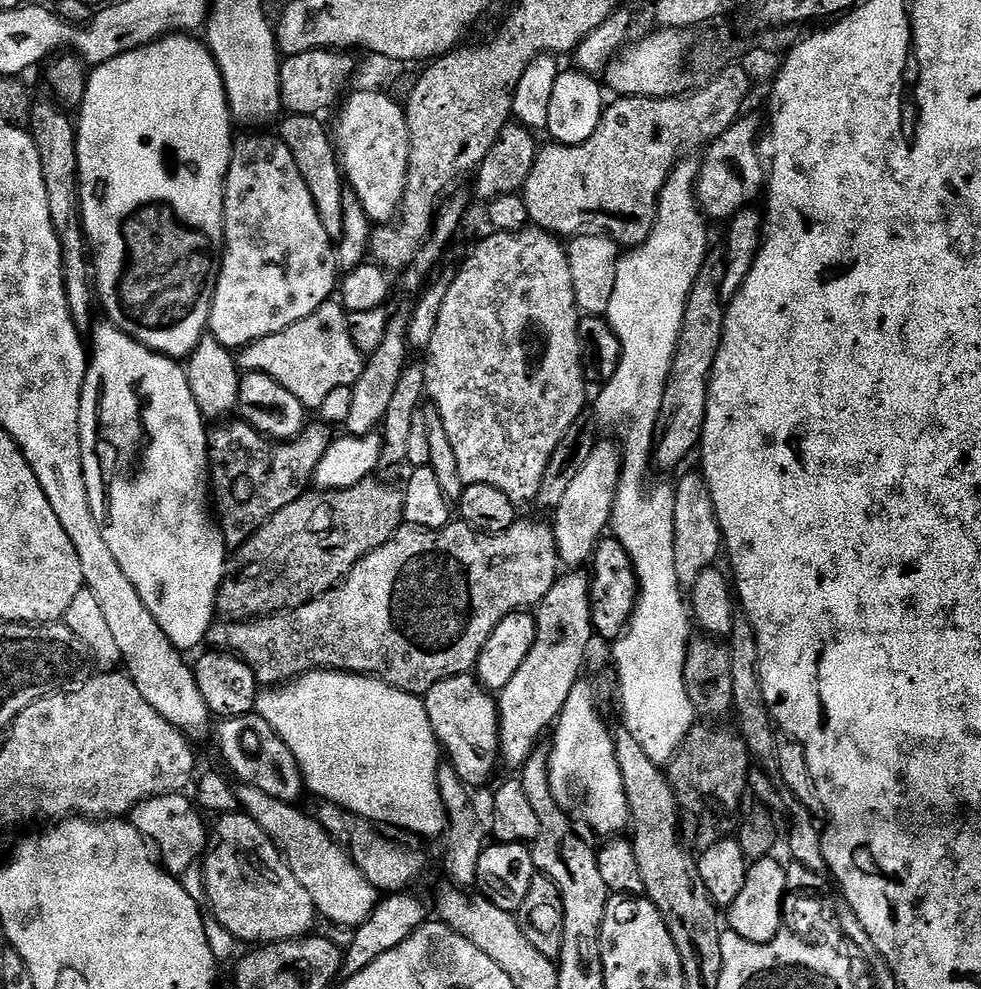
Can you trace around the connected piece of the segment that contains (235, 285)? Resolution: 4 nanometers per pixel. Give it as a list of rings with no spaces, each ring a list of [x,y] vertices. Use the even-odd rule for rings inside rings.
[[[244,134],[232,145],[232,157],[230,158],[230,170],[224,183],[224,255],[220,261],[220,273],[216,276],[216,289],[212,299],[212,309],[208,319],[207,331],[222,346],[229,350],[239,350],[247,344],[258,342],[270,334],[278,334],[286,330],[286,326],[294,326],[294,322],[302,322],[314,310],[318,310],[327,300],[333,299],[338,288],[338,265],[336,263],[336,249],[334,242],[326,230],[322,227],[322,218],[318,218],[318,210],[314,206],[314,198],[310,198],[310,190],[294,162],[294,154],[290,154],[290,146],[282,142],[279,135],[256,136],[260,134]]]

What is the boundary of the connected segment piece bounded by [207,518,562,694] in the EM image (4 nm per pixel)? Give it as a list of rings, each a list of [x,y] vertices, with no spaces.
[[[520,518],[517,519],[514,526],[510,526],[508,532],[499,534],[479,532],[463,522],[449,522],[445,528],[438,530],[404,526],[400,531],[395,532],[385,544],[378,546],[373,552],[365,554],[336,587],[326,594],[322,594],[318,599],[311,600],[301,608],[294,608],[287,614],[245,618],[239,622],[213,623],[211,630],[208,631],[207,643],[216,650],[229,648],[240,659],[246,661],[252,673],[256,675],[257,685],[260,686],[283,686],[298,676],[305,676],[308,672],[350,672],[357,676],[375,676],[376,679],[384,680],[390,686],[403,692],[423,694],[430,690],[430,686],[438,686],[438,682],[442,682],[442,678],[454,678],[471,673],[482,654],[482,646],[486,646],[486,638],[490,638],[490,634],[494,634],[498,622],[502,622],[502,618],[515,612],[535,609],[542,602],[542,598],[546,598],[546,594],[550,594],[550,590],[556,585],[561,572],[562,565],[554,538],[554,530],[551,523],[545,521],[543,524],[540,520],[532,521]]]

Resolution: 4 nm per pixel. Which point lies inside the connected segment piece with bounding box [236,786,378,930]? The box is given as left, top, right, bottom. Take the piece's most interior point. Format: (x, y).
(339, 890)

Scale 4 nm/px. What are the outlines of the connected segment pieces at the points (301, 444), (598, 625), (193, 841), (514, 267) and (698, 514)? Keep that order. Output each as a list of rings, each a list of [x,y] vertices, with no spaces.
[[[323,422],[309,423],[299,436],[283,442],[273,442],[261,436],[249,424],[235,423],[228,424],[225,428],[213,427],[208,433],[210,496],[215,501],[220,531],[223,532],[225,545],[228,546],[246,543],[271,516],[278,514],[278,510],[290,506],[290,502],[309,491],[310,485],[316,479],[318,462],[322,462],[322,454],[326,454],[334,439],[333,429]]]
[[[614,538],[601,539],[590,561],[590,610],[592,611],[592,630],[597,637],[607,642],[619,640],[620,635],[628,629],[628,623],[636,609],[636,599],[640,597],[640,585],[636,582],[636,571],[630,554]]]
[[[178,792],[155,796],[137,804],[130,813],[130,822],[148,841],[160,867],[177,878],[183,877],[184,872],[203,857],[210,843],[210,832],[209,829],[204,829],[205,817],[201,809],[186,797]]]
[[[535,226],[520,232],[492,232],[469,254],[468,261],[458,268],[446,294],[446,302],[442,302],[442,314],[438,314],[434,338],[430,338],[430,346],[426,349],[428,361],[423,361],[422,367],[427,399],[431,407],[438,410],[442,426],[446,426],[454,458],[458,458],[458,474],[465,485],[498,486],[498,490],[502,490],[502,494],[506,494],[506,498],[518,506],[531,505],[535,501],[538,486],[542,486],[542,474],[546,474],[546,466],[550,466],[550,454],[554,454],[558,442],[562,442],[562,434],[566,434],[566,430],[570,430],[577,418],[586,412],[584,403],[588,400],[589,389],[584,379],[584,367],[580,365],[578,326],[581,319],[582,313],[574,298],[574,278],[570,278],[570,262],[565,245],[551,232],[544,232]]]
[[[684,476],[680,484],[675,485],[674,498],[674,570],[678,574],[678,582],[682,586],[690,586],[698,582],[702,570],[713,567],[716,559],[722,556],[722,541],[718,518],[714,514],[714,502],[708,496],[704,477]]]

